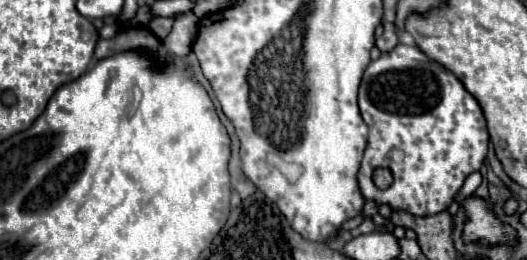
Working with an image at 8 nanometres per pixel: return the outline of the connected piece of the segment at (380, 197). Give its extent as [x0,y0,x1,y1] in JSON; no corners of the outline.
[357,43,489,217]

